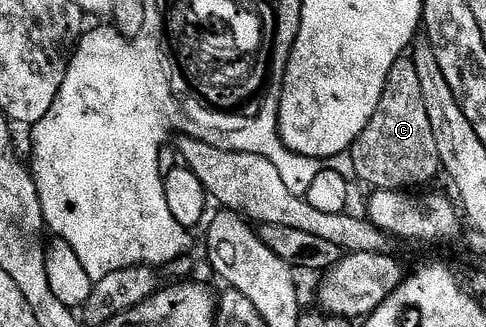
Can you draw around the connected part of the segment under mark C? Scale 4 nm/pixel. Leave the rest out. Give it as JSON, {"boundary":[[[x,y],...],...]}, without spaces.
{"boundary":[[[405,54],[390,66],[378,110],[374,118],[362,130],[351,146],[356,179],[360,184],[369,184],[369,189],[382,192],[416,190],[419,184],[428,184],[436,175],[441,175],[438,142],[434,142],[434,130],[430,130],[430,117],[426,114],[426,102],[422,99],[425,81],[420,81],[420,72]]]}

